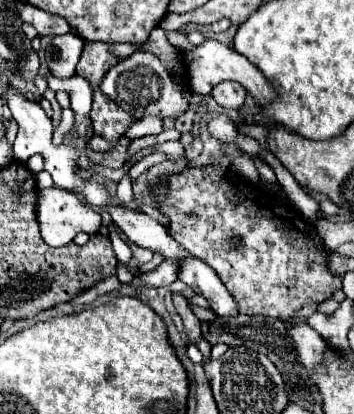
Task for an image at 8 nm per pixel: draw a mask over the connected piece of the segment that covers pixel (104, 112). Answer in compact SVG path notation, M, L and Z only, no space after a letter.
M100 92L94 94L90 118L94 122L94 136L90 138L88 146L94 150L106 152L112 150L120 136L124 136L128 124L134 122L134 118L128 118L120 106L116 106L112 100L104 98Z

